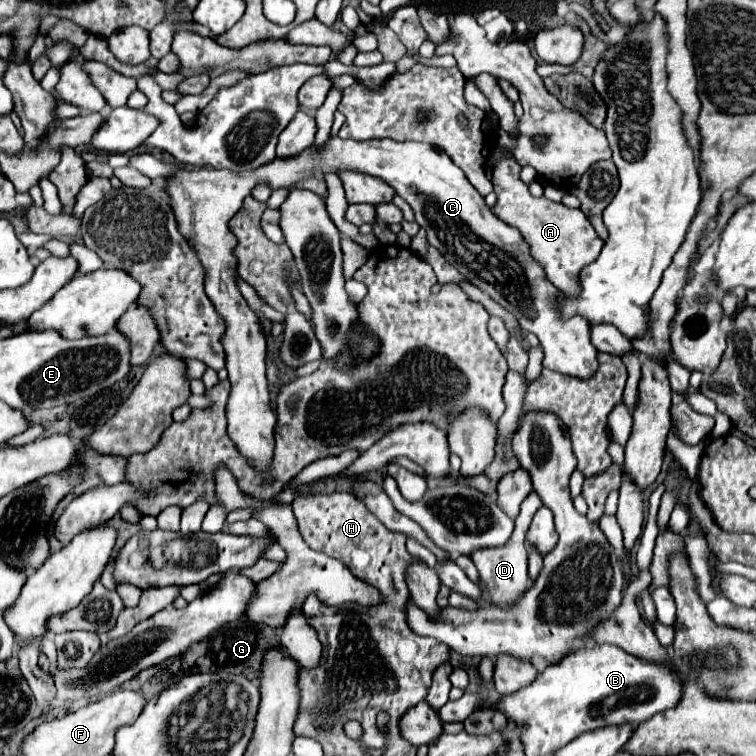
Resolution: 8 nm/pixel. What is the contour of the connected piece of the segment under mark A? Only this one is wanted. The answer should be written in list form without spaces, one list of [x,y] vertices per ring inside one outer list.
[[[500,159],[494,167],[494,193],[498,201],[494,205],[494,215],[504,219],[504,223],[520,229],[524,239],[530,243],[532,257],[544,267],[546,277],[566,295],[578,295],[578,275],[582,267],[600,255],[604,241],[598,237],[594,227],[582,209],[570,209],[562,203],[548,199],[536,199],[530,195],[526,183],[520,179],[520,165],[516,159]]]

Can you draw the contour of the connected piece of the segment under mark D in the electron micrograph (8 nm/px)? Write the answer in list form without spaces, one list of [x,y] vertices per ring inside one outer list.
[[[530,493],[522,507],[520,507],[520,513],[515,520],[514,533],[512,539],[506,547],[494,547],[494,549],[478,549],[474,551],[470,557],[478,569],[478,575],[480,575],[480,587],[484,589],[484,593],[490,597],[490,603],[492,605],[514,605],[522,595],[524,591],[528,589],[528,551],[526,551],[526,531],[528,531],[528,525],[534,517],[534,513],[542,507],[542,501],[538,497],[538,493]]]

